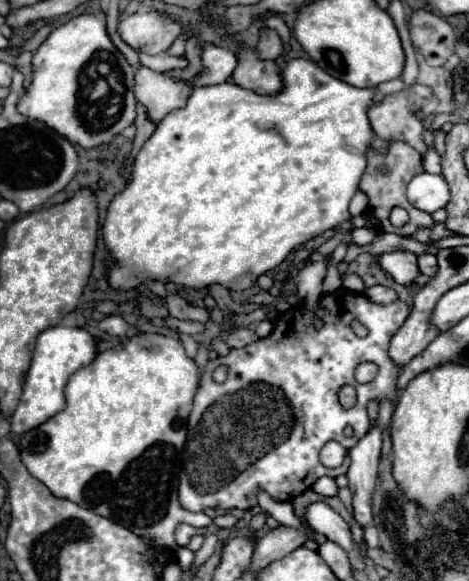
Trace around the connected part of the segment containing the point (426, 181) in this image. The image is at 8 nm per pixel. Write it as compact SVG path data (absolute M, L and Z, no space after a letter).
M422 172L410 180L406 196L414 208L432 214L448 204L450 188L444 176Z

